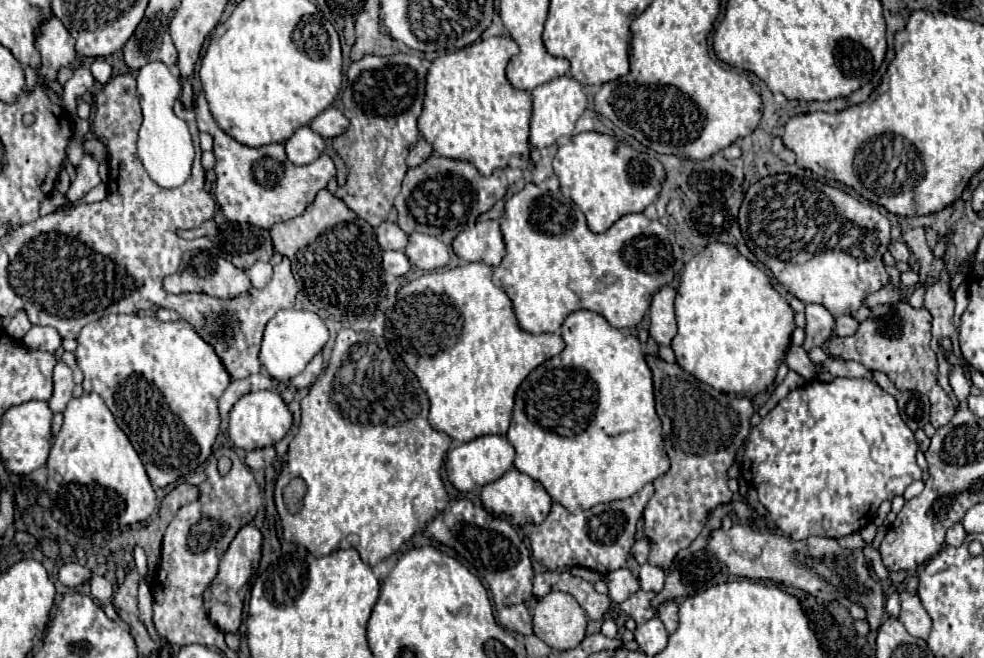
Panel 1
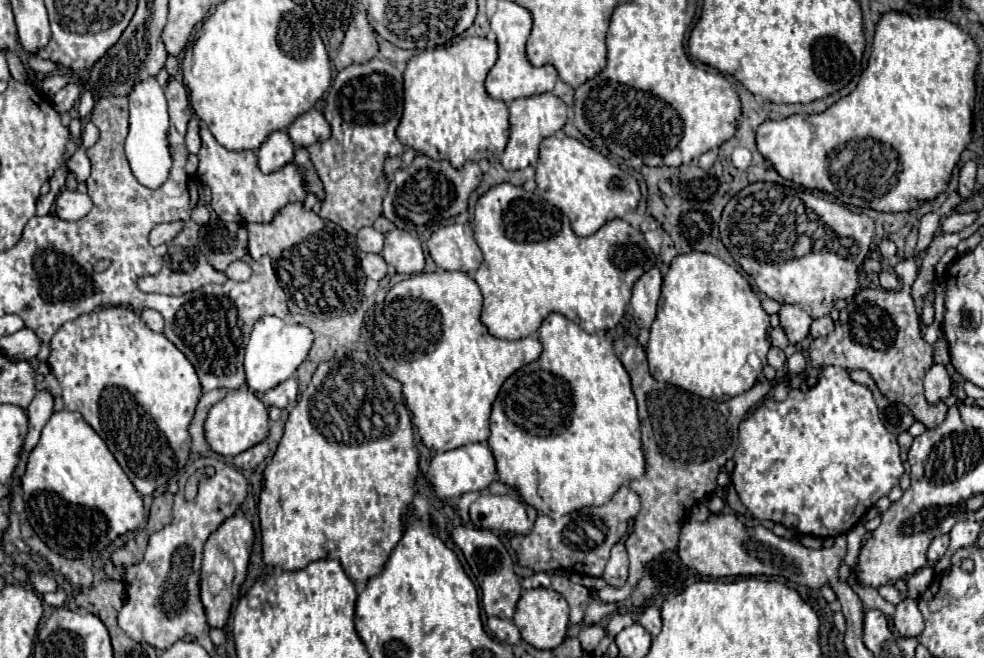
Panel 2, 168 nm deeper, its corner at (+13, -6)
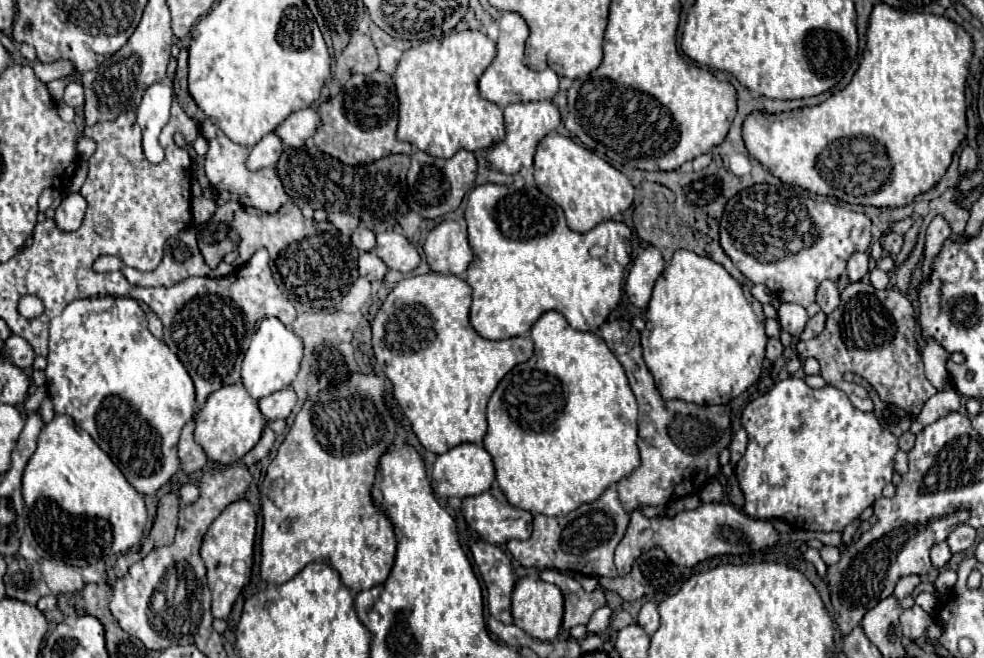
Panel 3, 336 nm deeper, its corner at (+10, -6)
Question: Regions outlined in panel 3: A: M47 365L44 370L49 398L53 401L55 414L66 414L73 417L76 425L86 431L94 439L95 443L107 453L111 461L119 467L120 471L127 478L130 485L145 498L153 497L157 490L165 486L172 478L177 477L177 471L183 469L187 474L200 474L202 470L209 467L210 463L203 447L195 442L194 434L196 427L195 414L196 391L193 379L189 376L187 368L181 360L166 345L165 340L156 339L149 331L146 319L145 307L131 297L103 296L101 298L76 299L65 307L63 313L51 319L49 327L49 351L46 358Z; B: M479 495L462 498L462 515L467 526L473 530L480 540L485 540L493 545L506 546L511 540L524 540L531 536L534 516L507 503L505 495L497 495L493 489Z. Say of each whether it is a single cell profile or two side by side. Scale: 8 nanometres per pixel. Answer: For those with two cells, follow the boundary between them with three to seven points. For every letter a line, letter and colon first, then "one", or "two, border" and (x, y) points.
A: two, border (194, 419), (187, 422), (179, 433), (176, 448), (180, 467)
B: one

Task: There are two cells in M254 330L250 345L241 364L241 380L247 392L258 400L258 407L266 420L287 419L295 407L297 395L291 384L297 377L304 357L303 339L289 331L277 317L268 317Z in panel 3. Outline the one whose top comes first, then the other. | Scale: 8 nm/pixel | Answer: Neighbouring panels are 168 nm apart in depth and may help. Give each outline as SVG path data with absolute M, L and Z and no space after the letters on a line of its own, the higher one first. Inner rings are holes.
M276 316L266 317L256 327L257 331L254 330L241 364L242 384L255 400L291 386L304 357L303 339L297 333L289 331Z
M289 386L258 399L258 407L266 420L285 420L295 407L296 401L295 390Z

